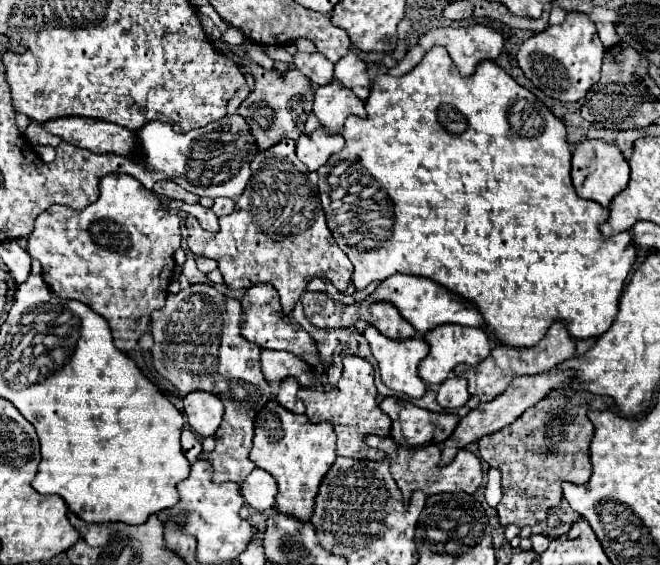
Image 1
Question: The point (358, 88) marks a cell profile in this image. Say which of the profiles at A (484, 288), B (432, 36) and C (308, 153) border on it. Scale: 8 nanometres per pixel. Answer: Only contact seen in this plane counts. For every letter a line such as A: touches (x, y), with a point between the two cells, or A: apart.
A: touches (370, 92)
B: apart
C: apart

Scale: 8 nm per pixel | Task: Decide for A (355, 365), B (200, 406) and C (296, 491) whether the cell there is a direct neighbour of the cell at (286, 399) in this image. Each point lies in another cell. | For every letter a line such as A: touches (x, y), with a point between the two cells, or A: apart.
A: touches (301, 400)
B: apart
C: touches (287, 408)

